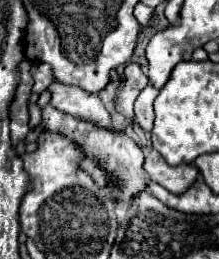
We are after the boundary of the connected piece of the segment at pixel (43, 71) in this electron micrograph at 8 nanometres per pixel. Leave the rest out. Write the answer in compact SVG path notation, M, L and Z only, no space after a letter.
M37 63L31 67L31 75L35 79L35 85L33 85L33 91L37 93L43 93L47 87L51 87L51 83L55 81L55 75L51 71L51 67L47 67L47 63Z

